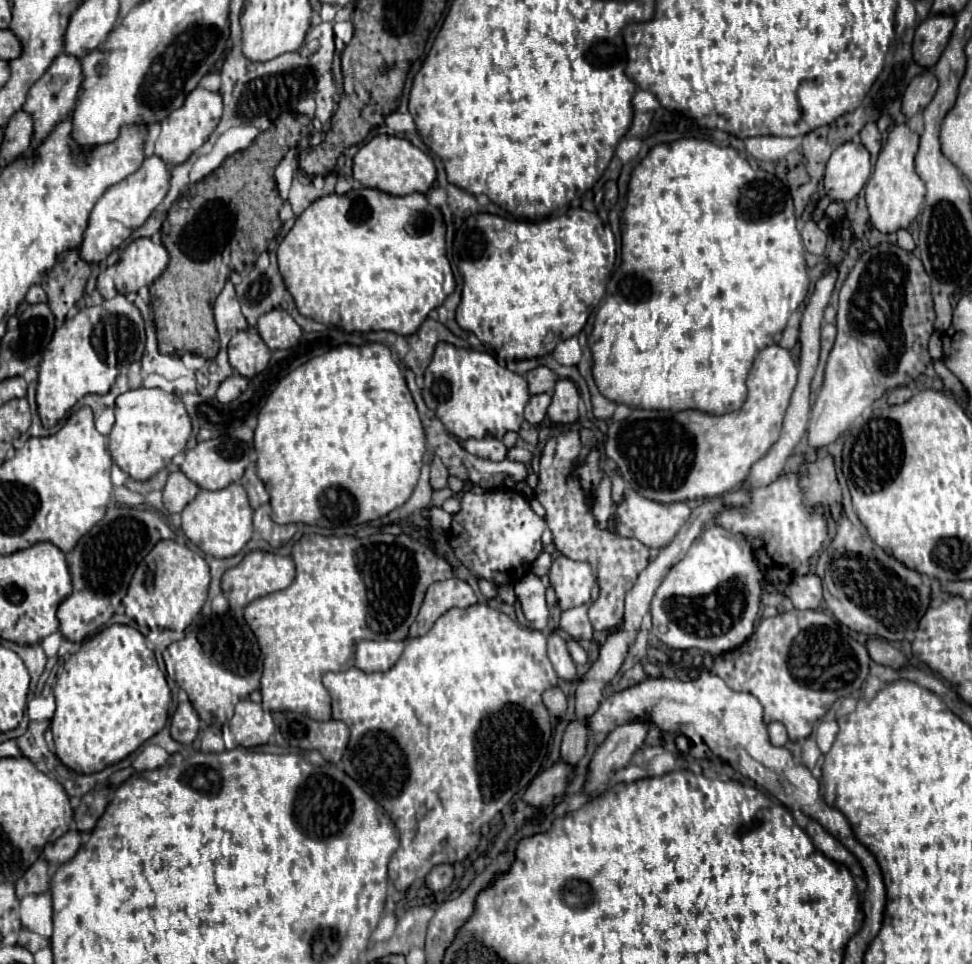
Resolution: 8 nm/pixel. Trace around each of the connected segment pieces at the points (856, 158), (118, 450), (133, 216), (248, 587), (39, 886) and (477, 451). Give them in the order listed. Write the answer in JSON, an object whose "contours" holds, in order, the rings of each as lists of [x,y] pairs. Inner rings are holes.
{"contours":[[[[847,142],[839,146],[825,168],[825,190],[829,200],[851,200],[871,176],[871,156],[863,144]]],[[[137,388],[121,394],[115,402],[115,426],[109,434],[113,462],[133,480],[145,482],[171,464],[173,456],[185,450],[191,434],[191,420],[183,402],[175,394],[159,388]]],[[[149,156],[143,160],[141,168],[127,176],[125,180],[121,180],[119,184],[111,186],[95,204],[91,216],[89,216],[89,224],[85,230],[85,238],[79,250],[79,256],[83,262],[103,262],[115,248],[123,246],[129,236],[143,226],[143,222],[151,216],[151,212],[161,204],[161,200],[165,198],[169,190],[169,170],[167,164],[157,158],[157,156]]],[[[249,552],[235,568],[229,568],[223,578],[221,578],[221,588],[223,594],[227,596],[231,608],[243,608],[247,606],[251,600],[283,590],[287,588],[295,578],[295,564],[291,560],[291,556],[281,556],[281,554],[271,554],[271,552]]],[[[39,858],[17,882],[15,882],[15,894],[19,900],[23,900],[29,894],[43,894],[49,890],[49,864]]],[[[469,438],[463,448],[477,458],[485,458],[485,460],[493,460],[493,462],[501,462],[507,458],[505,444],[495,438],[481,438],[481,440]]]]}

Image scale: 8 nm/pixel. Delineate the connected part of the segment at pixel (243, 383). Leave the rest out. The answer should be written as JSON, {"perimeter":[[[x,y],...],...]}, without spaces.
{"perimeter":[[[235,374],[235,376],[229,376],[225,382],[221,382],[219,390],[217,390],[217,400],[227,404],[227,402],[233,402],[245,388],[247,388],[247,378]]]}

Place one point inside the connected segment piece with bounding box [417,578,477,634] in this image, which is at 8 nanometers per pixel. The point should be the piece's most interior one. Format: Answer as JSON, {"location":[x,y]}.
{"location":[441,596]}

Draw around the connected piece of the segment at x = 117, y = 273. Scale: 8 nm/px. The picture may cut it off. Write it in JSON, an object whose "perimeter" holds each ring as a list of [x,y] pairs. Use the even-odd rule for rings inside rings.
{"perimeter":[[[137,238],[121,254],[121,260],[104,272],[113,276],[119,294],[137,292],[143,286],[151,286],[167,268],[169,254],[161,244],[153,244],[149,238]]]}

